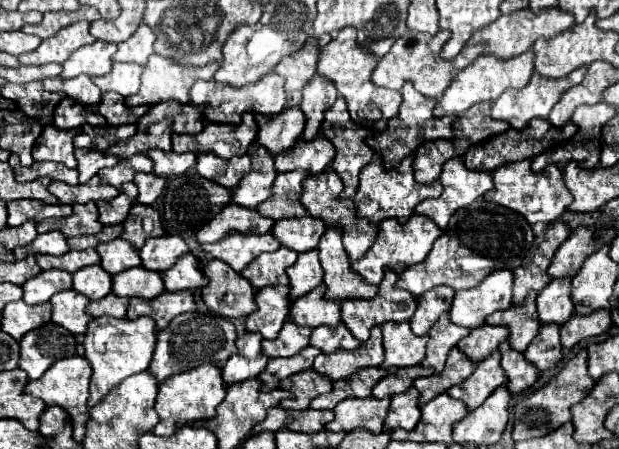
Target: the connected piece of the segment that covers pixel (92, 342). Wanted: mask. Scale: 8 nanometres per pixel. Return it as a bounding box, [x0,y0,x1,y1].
[84,316,156,406]

